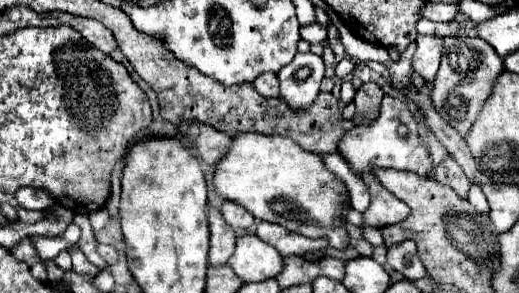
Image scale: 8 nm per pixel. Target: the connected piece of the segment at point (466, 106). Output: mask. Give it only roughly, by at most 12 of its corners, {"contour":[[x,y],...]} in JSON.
{"contour":[[474,24],[444,38],[432,88],[438,114],[466,136],[502,72]]}

